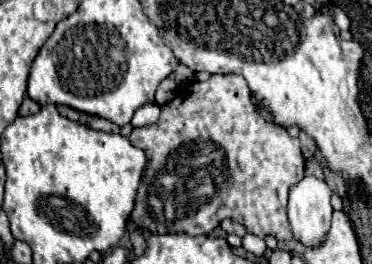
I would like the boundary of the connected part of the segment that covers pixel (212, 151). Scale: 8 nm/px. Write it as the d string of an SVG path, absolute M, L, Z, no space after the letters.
M235 74L233 76L211 76L207 82L193 80L193 82L187 82L187 84L179 86L175 98L171 102L167 102L165 106L161 106L161 118L151 126L133 128L133 132L129 136L129 142L133 146L141 148L147 154L147 166L145 166L145 172L143 172L143 178L141 178L141 184L139 184L139 192L137 192L137 198L135 198L135 210L131 212L133 222L141 230L159 232L159 234L185 232L189 236L201 236L201 234L211 234L221 224L221 220L231 218L231 220L241 222L247 228L247 232L255 234L259 238L265 238L267 234L273 234L277 240L285 240L285 242L289 242L293 238L291 228L289 228L289 220L287 220L287 200L289 200L291 186L295 186L303 178L305 160L303 160L303 154L301 154L301 148L299 148L299 140L291 138L289 132L283 126L277 126L277 124L265 120L255 110L253 102L249 100L249 86L247 86L243 76L235 76Z

